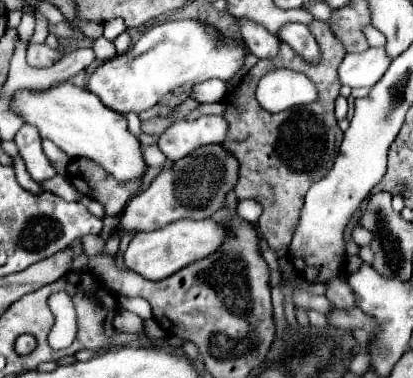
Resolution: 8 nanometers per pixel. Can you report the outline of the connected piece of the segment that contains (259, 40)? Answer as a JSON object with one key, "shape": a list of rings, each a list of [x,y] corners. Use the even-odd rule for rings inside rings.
{"shape":[[[239,19],[239,27],[241,27],[243,39],[253,55],[257,55],[259,59],[275,59],[275,55],[279,53],[277,37],[273,37],[263,25],[247,21],[247,19]]]}

